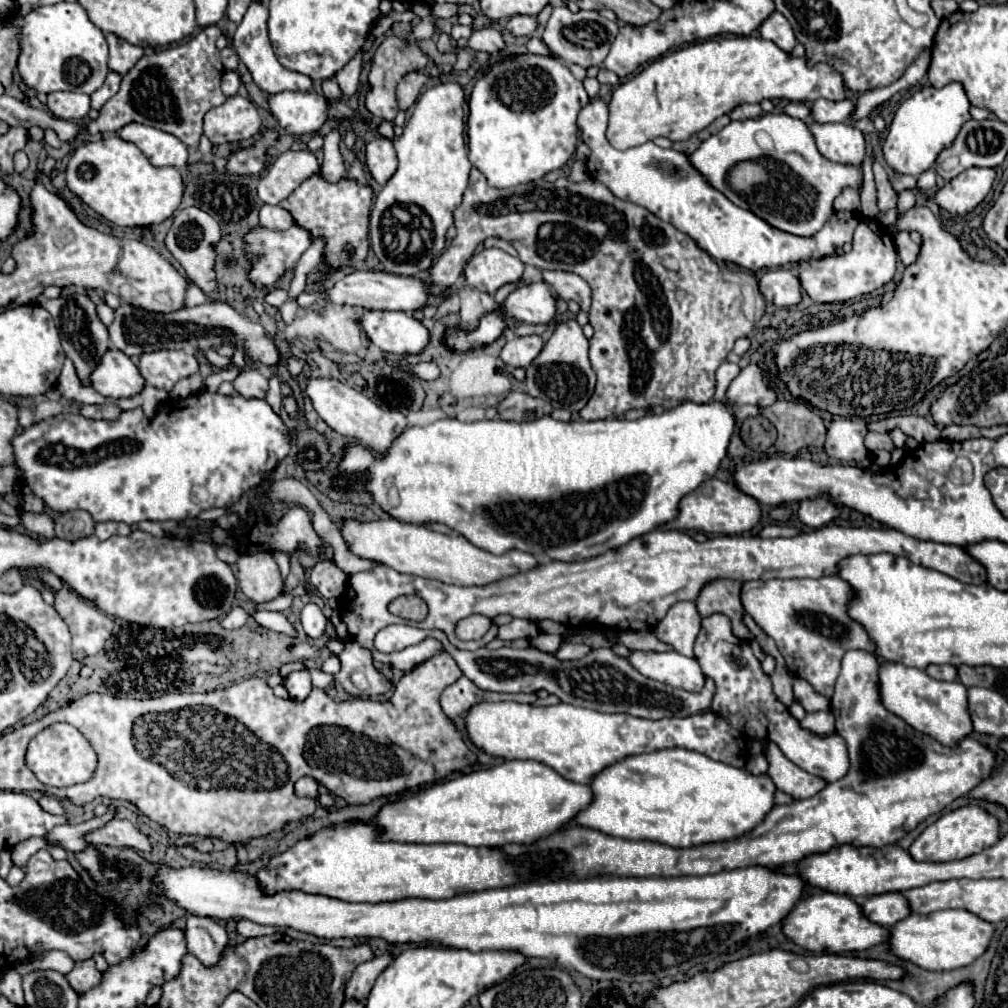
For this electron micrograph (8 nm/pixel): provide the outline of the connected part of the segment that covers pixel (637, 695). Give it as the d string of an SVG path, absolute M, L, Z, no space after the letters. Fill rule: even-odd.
M393 624L375 636L375 648L379 652L397 652L407 646L419 644L425 638L437 638L443 648L455 658L457 666L461 672L475 682L483 690L491 692L539 692L547 690L549 694L555 694L561 698L565 704L581 706L581 708L591 708L597 712L625 712L631 716L639 718L649 718L649 720L661 720L661 718L687 718L693 714L703 714L711 712L711 700L715 696L715 684L711 678L705 680L703 690L699 692L689 692L681 688L673 688L669 684L651 680L643 674L639 674L631 662L623 656L617 656L611 648L595 648L591 650L585 658L563 662L555 658L553 654L545 654L535 650L533 646L525 650L517 648L499 648L499 650L489 650L489 648L479 648L479 650L459 650L451 646L447 636L441 630L419 630L413 626L405 624Z

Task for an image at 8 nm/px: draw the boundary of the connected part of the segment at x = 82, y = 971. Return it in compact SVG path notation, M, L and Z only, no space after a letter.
M85 960L85 962L75 962L75 968L67 974L67 982L77 994L85 994L87 990L91 990L101 982L101 976L103 974L95 968L95 962Z

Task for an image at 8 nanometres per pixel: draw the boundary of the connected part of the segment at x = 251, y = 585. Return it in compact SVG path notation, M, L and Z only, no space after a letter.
M267 552L253 554L253 556L239 556L237 584L241 592L255 604L269 602L283 590L279 568L273 556Z

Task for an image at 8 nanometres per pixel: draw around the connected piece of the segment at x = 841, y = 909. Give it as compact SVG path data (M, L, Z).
M819 892L799 900L783 920L783 934L799 948L815 954L841 954L841 952L867 950L875 944L885 942L889 936L889 932L883 926L873 924L861 914L859 904L851 896L835 892Z

